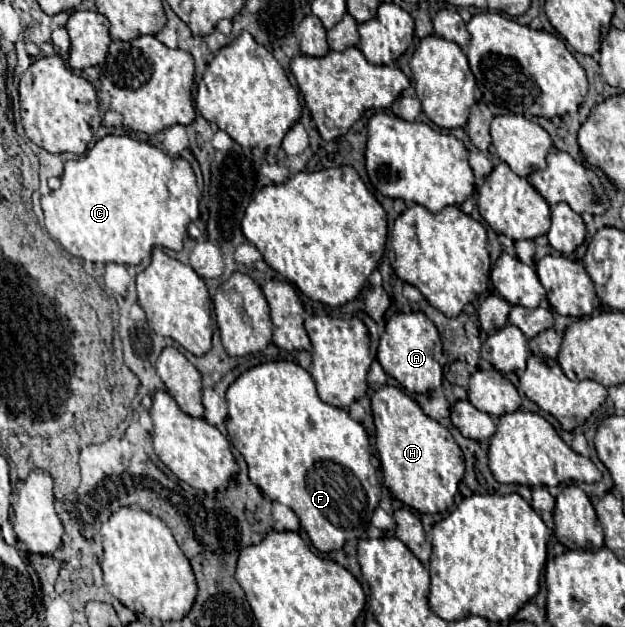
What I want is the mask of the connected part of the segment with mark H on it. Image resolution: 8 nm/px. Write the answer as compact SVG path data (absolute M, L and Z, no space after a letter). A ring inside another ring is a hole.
M385 385L377 389L371 395L371 411L381 473L391 495L423 515L435 515L449 509L465 473L463 453L451 433L435 419L427 417L399 387Z

